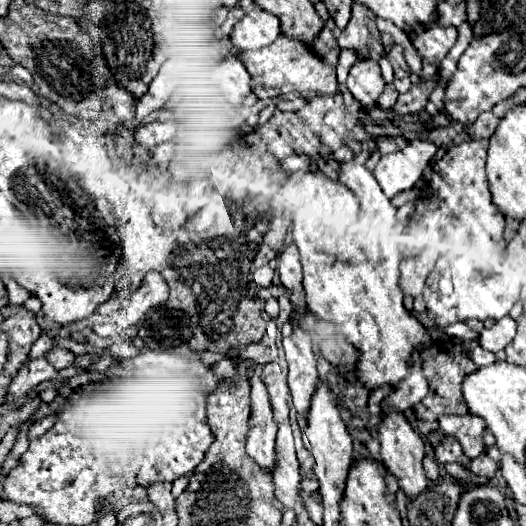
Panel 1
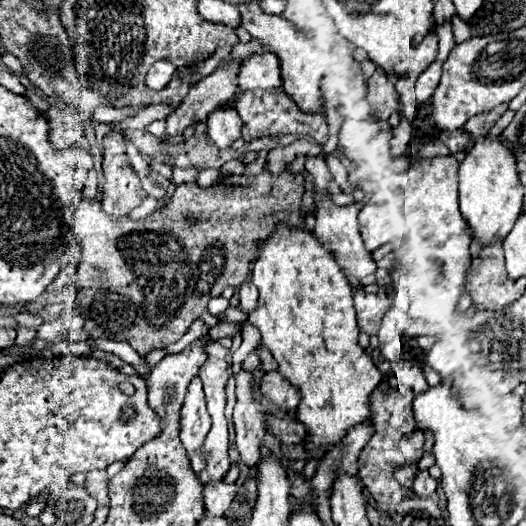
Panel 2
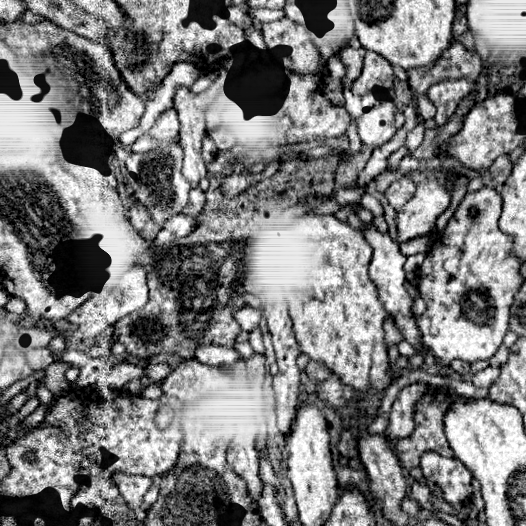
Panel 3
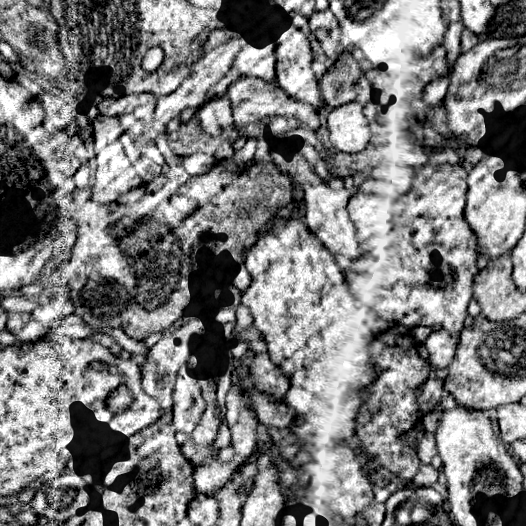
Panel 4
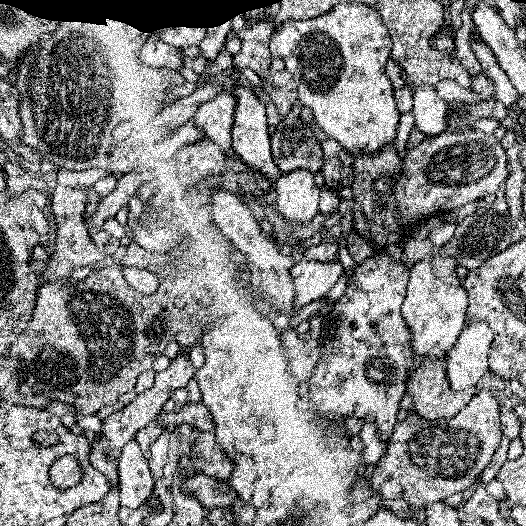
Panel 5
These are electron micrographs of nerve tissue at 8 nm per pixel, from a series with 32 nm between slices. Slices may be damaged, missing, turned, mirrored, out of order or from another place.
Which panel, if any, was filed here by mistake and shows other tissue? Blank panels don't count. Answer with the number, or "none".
none

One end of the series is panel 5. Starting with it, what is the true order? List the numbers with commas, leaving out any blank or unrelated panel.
5, 4, 2, 1, 3

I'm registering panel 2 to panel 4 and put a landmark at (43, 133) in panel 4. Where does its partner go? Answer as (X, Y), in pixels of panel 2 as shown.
(51, 148)

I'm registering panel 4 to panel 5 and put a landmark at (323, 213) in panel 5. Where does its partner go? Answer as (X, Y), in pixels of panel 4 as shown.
(377, 149)

